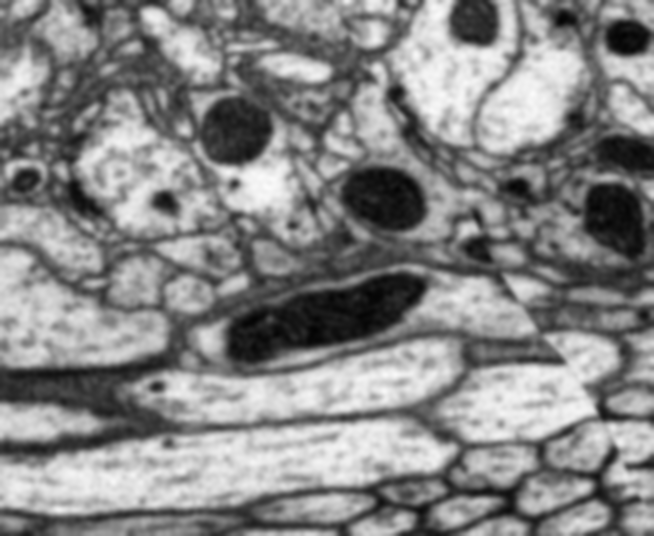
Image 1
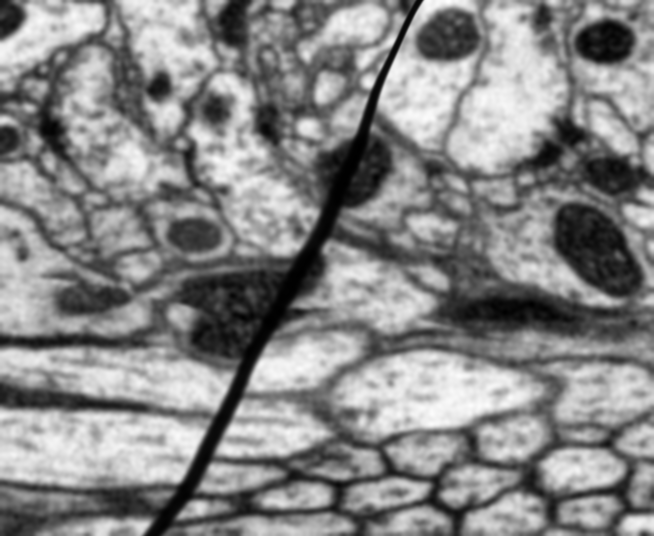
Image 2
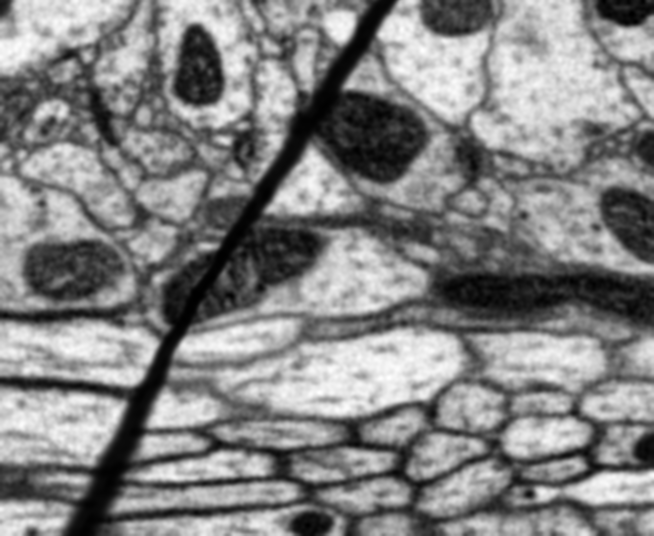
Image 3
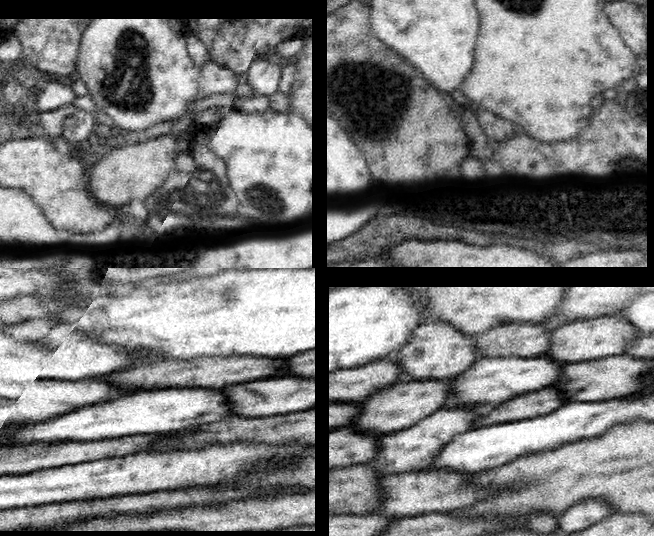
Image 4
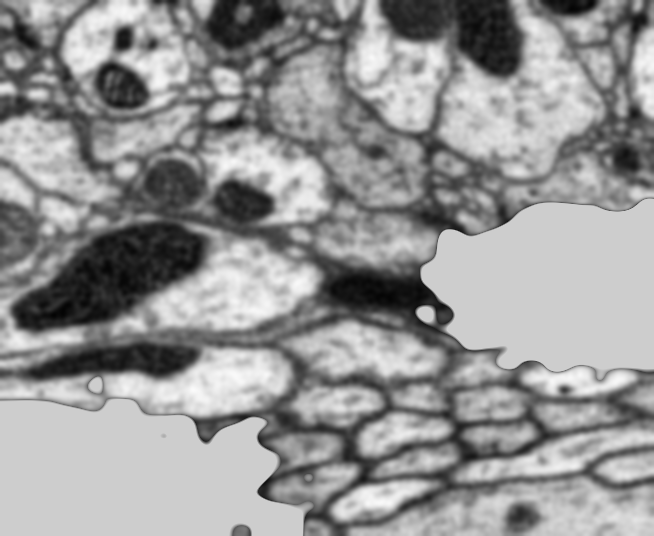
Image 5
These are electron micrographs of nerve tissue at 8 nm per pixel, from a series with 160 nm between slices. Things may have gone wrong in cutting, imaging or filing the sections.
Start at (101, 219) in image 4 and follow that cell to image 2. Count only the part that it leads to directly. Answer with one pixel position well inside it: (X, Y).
(20, 183)

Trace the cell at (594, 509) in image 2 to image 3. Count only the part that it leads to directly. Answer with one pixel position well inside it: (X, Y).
(555, 472)

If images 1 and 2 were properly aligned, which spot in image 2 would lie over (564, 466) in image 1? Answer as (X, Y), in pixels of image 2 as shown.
(540, 458)

